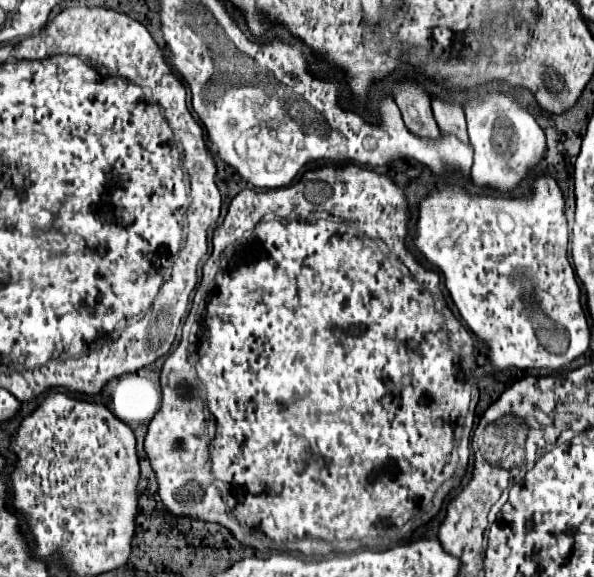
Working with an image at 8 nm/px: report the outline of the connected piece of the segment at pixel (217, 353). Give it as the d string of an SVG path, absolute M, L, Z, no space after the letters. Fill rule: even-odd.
M345 165L345 167L323 167L323 169L319 169L319 171L307 171L307 173L305 173L305 175L303 175L303 177L301 177L301 179L299 179L299 181L297 181L297 183L295 183L295 185L291 185L291 187L285 187L285 189L277 189L277 191L251 191L251 189L245 189L245 191L241 191L241 193L239 193L239 195L237 195L237 197L235 197L235 199L233 199L233 201L231 201L231 205L229 205L229 211L227 211L227 215L225 215L225 221L223 221L223 225L221 225L221 227L217 227L217 229L215 229L215 235L213 235L213 251L211 251L211 255L209 255L209 259L207 259L207 263L205 263L205 265L203 265L203 281L201 281L201 285L199 285L199 289L197 289L197 295L205 295L205 291L207 291L207 295L205 295L205 299L201 299L201 303L197 303L197 295L195 295L195 299L193 299L193 309L191 309L191 313L189 313L189 319L187 319L187 329L185 329L185 335L187 335L187 333L189 333L189 335L187 335L187 337L189 337L189 341L191 341L191 349L193 349L193 353L197 353L197 365L195 365L195 367L197 367L197 371L193 371L193 363L189 363L189 341L187 341L187 339L185 339L185 341L181 341L181 345L179 345L179 347L177 347L177 349L175 349L175 351L173 351L173 353L169 353L169 357L167 357L167 359L165 359L165 363L163 363L163 369L161 369L161 391L163 391L163 401L161 401L161 409L159 409L159 411L157 411L157 413L155 413L155 417L153 417L153 419L151 419L151 423L149 423L149 433L147 433L147 437L145 437L145 451L147 451L147 455L149 455L149 461L151 461L151 467L153 467L153 469L155 469L155 473L157 473L157 481L159 481L159 495L161 495L161 499L163 499L163 503L165 503L165 507L167 507L167 509L169 509L169 511L171 511L171 513L173 513L173 515L177 515L177 517L181 517L181 515L185 515L185 517L193 517L193 519L203 519L203 521L217 521L217 523L221 523L221 525L225 525L225 527L227 527L227 529L229 529L229 531L231 531L231 533L233 533L233 535L235 535L235 537L237 537L237 539L239 539L239 541L241 541L241 543L245 543L245 545L251 545L251 547L255 547L255 549L261 549L261 551L263 551L263 549L285 549L285 551L286 551L286 552L294 552L294 551L299 551L299 552L302 552L302 554L304 554L304 555L312 555L312 556L313 556L313 553L316 553L316 555L319 555L319 556L323 556L323 555L326 555L326 554L328 554L328 553L330 553L330 552L337 552L337 551L341 551L341 553L347 553L347 551L355 551L355 549L359 549L359 545L361 545L361 547L379 547L379 545L383 545L383 547L389 547L389 545L391 545L391 539L393 539L393 543L397 543L397 541L401 541L401 539L405 539L405 537L407 537L407 527L409 527L409 535L411 535L411 531L413 531L413 529L415 529L415 527L417 527L417 525L423 525L423 523L427 523L427 521L429 521L429 519L431 519L431 517L433 517L433 515L435 515L435 513L437 513L437 511L439 511L439 507L441 507L441 503L443 503L443 497L445 497L445 495L447 495L447 493L449 493L449 491L451 491L451 489L453 489L453 487L455 487L455 485L457 485L457 483L459 483L459 479L461 479L461 475L463 475L463 469L465 469L465 465L467 465L467 457L469 457L469 433L471 433L471 427L469 427L469 425L467 425L467 427L465 427L465 423L463 423L463 419L465 419L465 415L467 415L467 411L469 411L469 403L471 403L471 399L469 399L469 391L471 391L471 387L473 387L473 367L475 367L475 361L473 361L473 359L474 359L474 338L473 338L473 334L472 334L472 332L469 332L469 331L468 331L468 330L469 330L469 329L465 329L465 327L463 327L463 325L462 325L462 323L459 323L459 321L458 321L458 319L457 319L457 318L456 318L456 317L455 317L455 316L454 316L454 315L453 315L453 313L452 313L452 311L451 311L451 310L450 310L450 309L449 309L449 307L448 307L448 305L447 305L447 303L446 303L446 301L445 301L445 297L444 297L444 295L443 295L443 293L442 293L442 290L441 290L441 289L439 289L439 275L437 275L437 273L435 273L435 271L431 271L431 269L425 269L425 267L423 267L423 265L419 265L419 263L417 263L417 259L413 259L413 255L411 255L411 253L409 253L409 251L407 251L407 249L405 249L405 235L407 235L407 217L409 217L409 215L407 215L407 201L405 201L405 195L403 195L403 191L401 191L401 189L399 189L399 187L397 187L397 185L395 185L395 183L393 183L393 181L391 181L391 179L389 179L389 177L387 177L387 175L381 175L381 173L375 173L375 171L371 171L371 169L363 169L363 167L357 167L357 165ZM381 227L389 227L389 231L393 231L393 235L389 235L389 247L393 247L393 251L391 251L391 249L389 249L389 247L387 247L387 245L385 245L385 243L383 243L383 241L381 241L381 235L385 235L385 231L381 231ZM401 263L403 263L403 265L405 265L405 267L407 267L407 271L409 271L409 275L403 275L403 289L407 289L407 291L405 291L405 295L389 295L389 291L393 291L393 283L397 283L397 279L401 279L401 271L397 271L397 267L401 267ZM197 375L199 375L199 379L201 379L201 381L203 381L203 383L205 383L205 387L207 387L207 406L208 406L208 407L207 407L207 408L208 408L208 411L207 411L207 412L205 412L205 411L206 411L206 409L205 409L205 395L201 395L201 387L197 387ZM449 375L453 375L453 407L449 407ZM459 419L461 419L461 423L463 423L463 431L461 431L461 437L457 437L457 421L459 421ZM212 421L213 421L213 423L214 423L214 424L215 424L215 431L214 431L214 430L212 430L212 431L208 431L208 427L207 427L207 426L208 426L208 424L210 424L210 422L211 422L211 423L212 423ZM351 439L355 439L355 441L357 441L357 445L359 445L359 447L349 447L349 441L351 441ZM209 456L210 456L210 459L211 459L211 461L213 461L213 469L211 469L211 471L209 471L209 467L181 467L181 463L205 463L205 459L209 459Z

